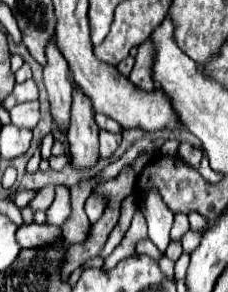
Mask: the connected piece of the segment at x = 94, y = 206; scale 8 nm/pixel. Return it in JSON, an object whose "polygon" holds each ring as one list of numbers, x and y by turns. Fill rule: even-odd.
{"polygon":[[91,195,87,199,87,203,85,203,85,211,87,211,87,217,89,217,91,223,97,223,99,221,103,209,105,209,105,199,99,197,99,195]]}

